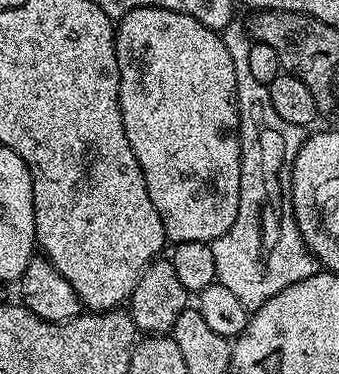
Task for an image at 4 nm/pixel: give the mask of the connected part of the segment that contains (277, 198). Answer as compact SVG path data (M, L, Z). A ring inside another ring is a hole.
M234 18L224 27L222 33L226 42L226 50L230 50L230 58L234 61L234 78L236 79L236 105L240 115L240 197L238 198L238 218L222 238L212 241L214 254L214 270L216 279L226 290L230 290L249 310L260 308L274 294L282 294L286 286L294 286L294 282L302 282L315 272L321 271L322 265L315 254L304 245L302 234L298 230L298 222L292 209L292 163L296 151L306 139L306 132L299 124L286 122L274 111L274 102L270 102L270 90L267 84L258 82L254 74L250 74L250 36Z

